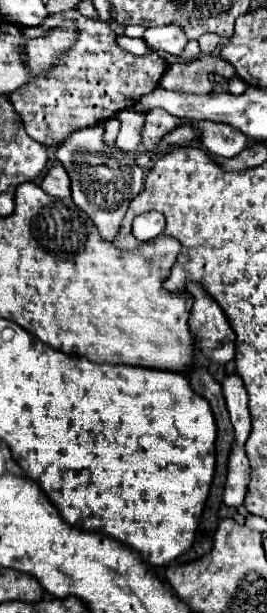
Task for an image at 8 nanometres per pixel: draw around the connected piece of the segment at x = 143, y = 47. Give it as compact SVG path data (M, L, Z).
M119 36L117 38L119 46L123 46L123 50L135 54L135 56L143 56L147 52L151 52L151 48L147 46L147 42L143 38L129 38L129 36Z

